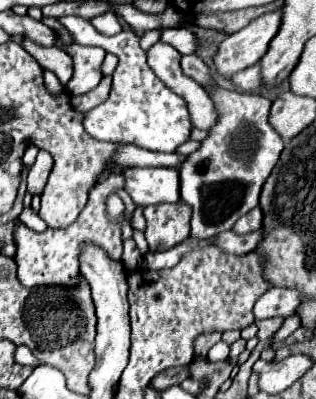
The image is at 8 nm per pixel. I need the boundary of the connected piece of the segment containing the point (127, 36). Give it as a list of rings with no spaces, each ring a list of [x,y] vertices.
[[[61,16],[57,18],[67,32],[73,36],[75,44],[99,46],[119,58],[113,72],[113,86],[109,98],[85,114],[83,126],[93,138],[109,142],[135,144],[145,150],[175,152],[183,142],[189,140],[193,124],[189,120],[187,102],[167,88],[147,66],[145,54],[139,46],[139,38],[131,30],[123,30],[117,36],[99,34],[93,24],[81,16]]]

